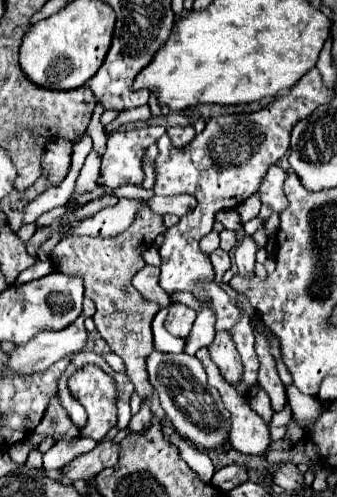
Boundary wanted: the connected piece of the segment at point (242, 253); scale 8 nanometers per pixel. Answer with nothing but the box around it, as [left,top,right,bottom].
[233,219,259,273]

